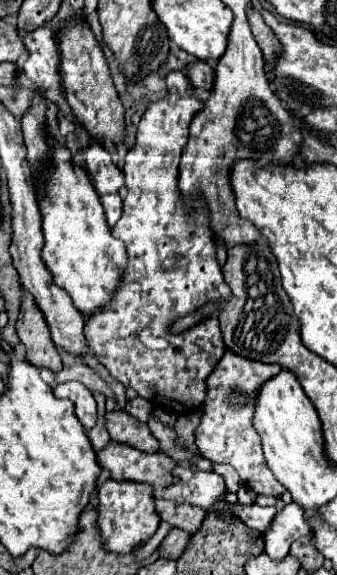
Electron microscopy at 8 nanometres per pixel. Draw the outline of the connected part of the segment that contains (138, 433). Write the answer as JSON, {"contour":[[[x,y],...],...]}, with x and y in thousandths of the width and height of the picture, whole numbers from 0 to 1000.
{"contour":[[[365,713],[318,717],[312,741],[318,741],[335,765],[389,772],[401,779],[418,779],[424,786],[466,786],[472,783],[472,769],[454,762],[436,737],[412,734],[407,727],[395,727],[389,720],[377,720]]]}

